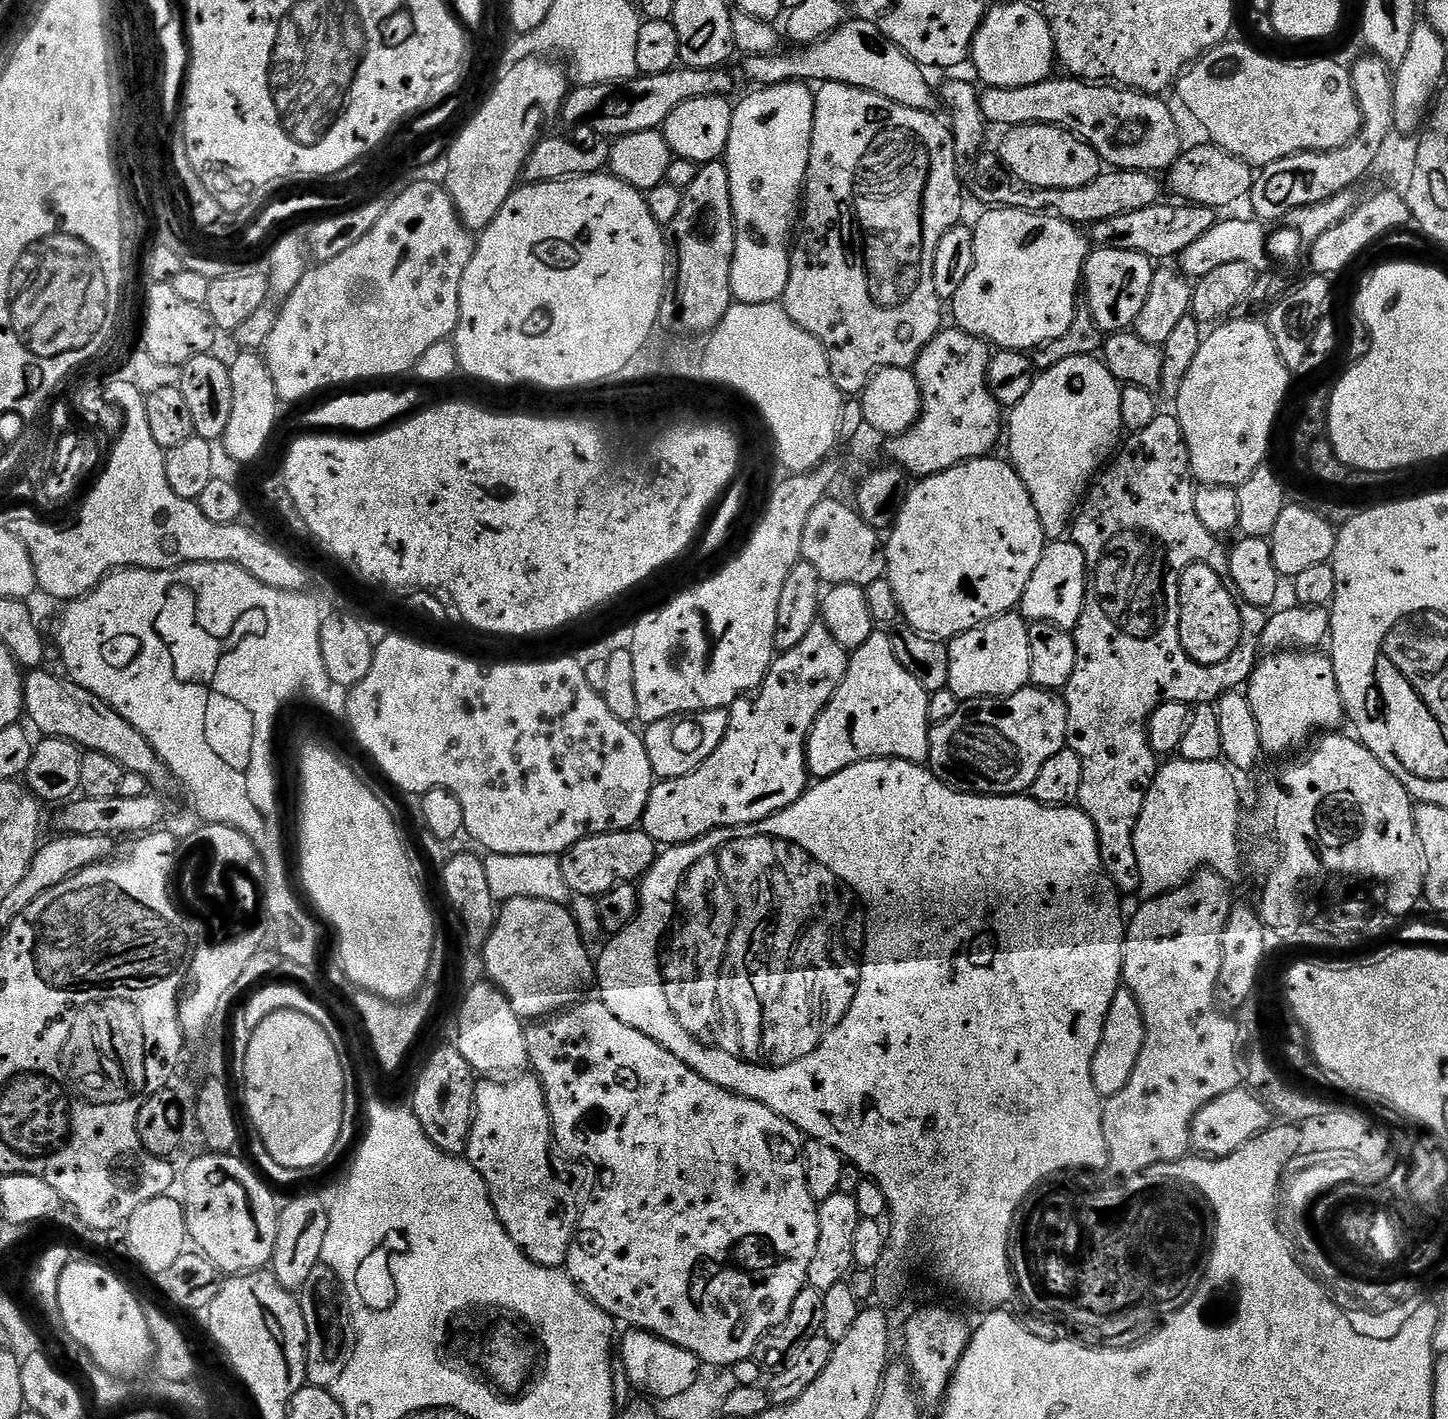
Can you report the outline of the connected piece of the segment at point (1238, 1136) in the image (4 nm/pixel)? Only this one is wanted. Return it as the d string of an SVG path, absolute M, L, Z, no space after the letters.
M1241 1086L1214 1098L1202 1108L1192 1123L1192 1147L1193 1153L1204 1158L1219 1158L1234 1154L1242 1146L1249 1144L1254 1138L1258 1138L1263 1132L1273 1127L1273 1113L1267 1104L1247 1087Z

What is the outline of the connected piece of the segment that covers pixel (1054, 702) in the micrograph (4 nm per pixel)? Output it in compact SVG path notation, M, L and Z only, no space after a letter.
M1029 686L1018 690L1009 696L999 698L989 698L986 700L969 700L961 703L956 713L950 718L946 718L940 724L932 724L928 734L928 764L930 770L939 778L943 784L949 784L952 788L957 788L959 792L975 792L978 796L1018 796L1027 793L1031 789L1034 778L1042 770L1042 766L1053 754L1058 754L1066 746L1068 738L1068 727L1066 726L1066 706L1063 699L1055 691L1045 690L1035 686Z

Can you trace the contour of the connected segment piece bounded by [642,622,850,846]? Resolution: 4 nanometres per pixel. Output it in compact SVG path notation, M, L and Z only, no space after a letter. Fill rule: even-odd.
M817 622L810 626L810 634L806 634L794 650L781 652L773 659L763 684L752 698L756 700L741 698L732 703L726 738L722 738L718 750L714 750L706 762L682 778L653 783L652 793L646 802L642 831L650 834L650 838L654 838L660 846L689 844L719 828L757 824L790 807L810 784L808 731L843 682L849 655L845 648L838 646L834 634L830 634L824 624Z

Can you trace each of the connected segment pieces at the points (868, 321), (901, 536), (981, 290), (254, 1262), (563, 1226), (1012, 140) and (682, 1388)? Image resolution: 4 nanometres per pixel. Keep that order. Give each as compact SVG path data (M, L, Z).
M838 82L821 83L815 89L814 95L816 98L814 130L810 142L810 162L804 179L802 223L799 225L798 235L791 249L790 278L786 282L782 303L786 314L790 314L795 324L802 326L806 334L814 334L814 338L818 338L818 342L824 344L826 358L830 362L830 374L838 390L843 392L845 397L852 398L864 391L868 379L880 368L911 369L924 347L942 330L942 323L940 324L942 301L934 290L934 254L938 250L942 234L946 234L961 223L964 196L960 193L960 172L956 169L958 159L952 129L944 120L943 124L938 117L932 116L936 114L922 108L907 108L873 92Z
M992 459L967 460L966 463L954 466L945 472L917 479L913 483L916 485L912 489L910 489L911 487L907 489L908 497L906 497L906 492L895 509L894 519L890 525L890 531L887 533L889 536L886 536L884 545L886 566L888 567L886 579L894 590L894 598L900 607L903 623L909 628L918 630L923 636L932 636L936 640L947 642L954 636L960 636L966 630L974 630L1002 614L1013 611L1019 605L1022 594L1026 590L1026 582L1030 582L1034 569L1042 559L1046 537L1042 530L1042 522L1038 522L1038 510L1034 510L1034 502L1022 482L1022 478L1016 473L1016 469L1012 467L1011 463L1004 461L1003 464L1000 460Z
M995 206L984 210L972 233L974 266L950 302L955 327L1009 352L1035 350L1054 338L1062 338L1062 334L1070 330L1070 322L1074 322L1078 315L1076 292L1078 296L1090 251L1089 237L1080 232L1083 231L1077 225L1062 218L1050 218L1042 212Z
M208 1152L203 1155L194 1157L184 1172L182 1168L182 1203L189 1241L210 1258L221 1273L247 1274L267 1269L278 1238L278 1203L272 1197L273 1189L258 1172L256 1177L255 1170L236 1154Z
M520 1074L503 1082L484 1078L477 1083L476 1116L468 1135L466 1159L482 1174L506 1234L534 1262L564 1268L578 1227L576 1195L584 1176L579 1163L569 1163L554 1151L552 1115L544 1087L535 1075Z
M1023 124L1003 133L998 159L1011 175L1032 188L1073 188L1094 182L1102 171L1100 155L1085 140L1059 124Z
M625 1332L628 1333L618 1340L618 1360L626 1366L628 1381L637 1393L645 1392L653 1401L663 1397L677 1398L678 1395L685 1395L686 1390L696 1384L702 1362L690 1350L682 1350L658 1338L653 1332Z

